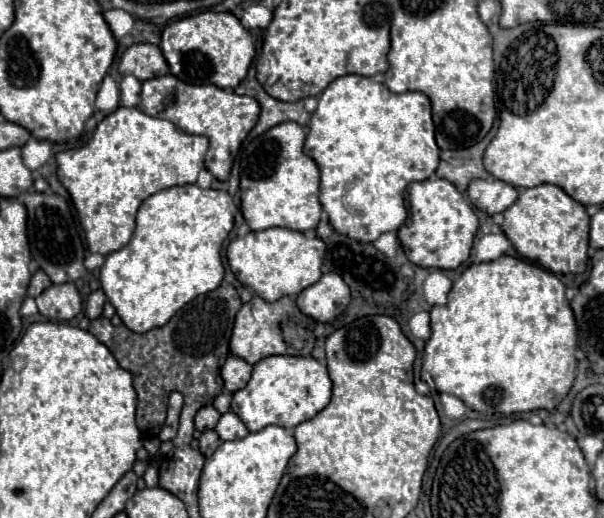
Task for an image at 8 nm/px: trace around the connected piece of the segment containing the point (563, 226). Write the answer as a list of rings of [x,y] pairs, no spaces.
[[[538,185],[520,191],[516,203],[504,211],[502,231],[514,249],[528,261],[552,273],[584,273],[588,265],[588,229],[586,207],[574,201],[556,185]]]

